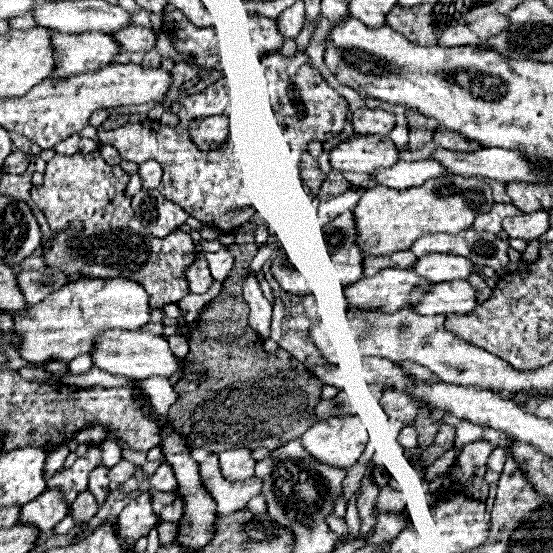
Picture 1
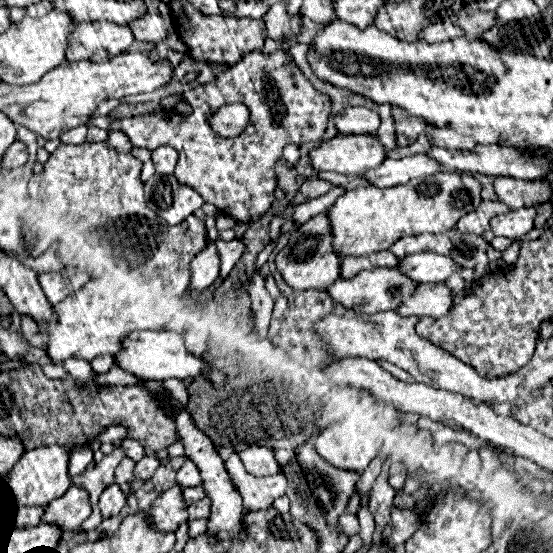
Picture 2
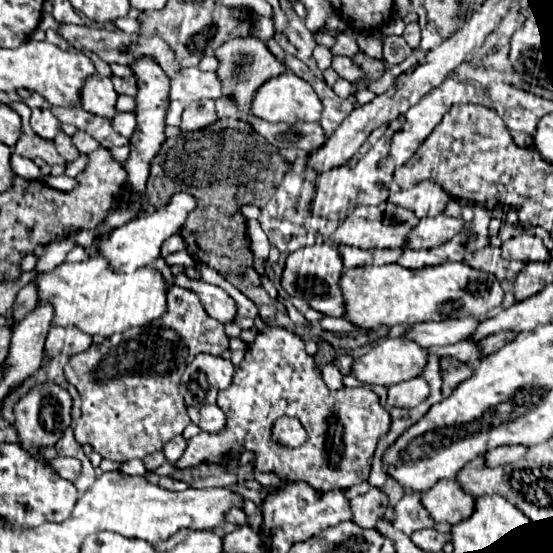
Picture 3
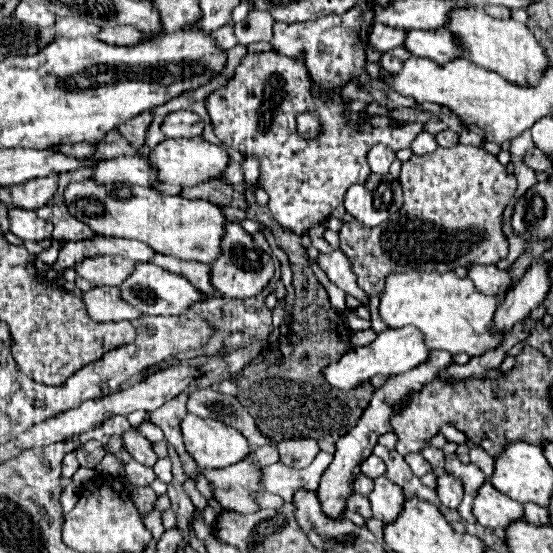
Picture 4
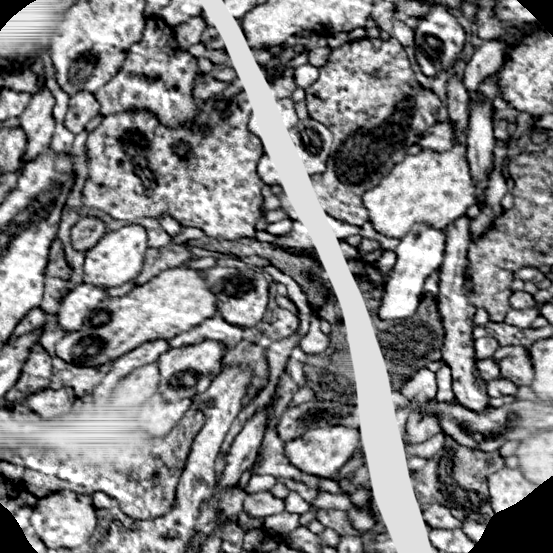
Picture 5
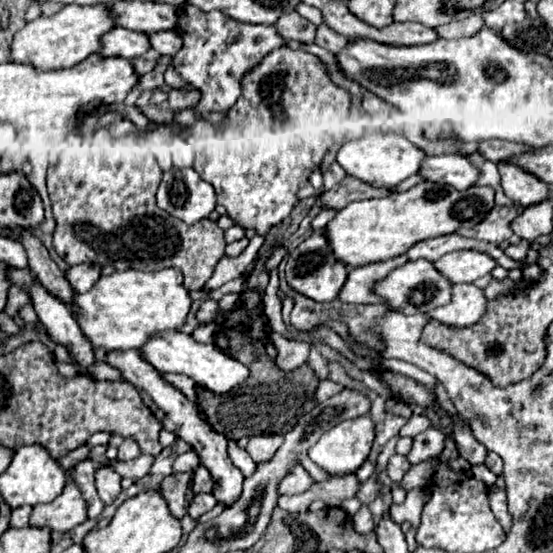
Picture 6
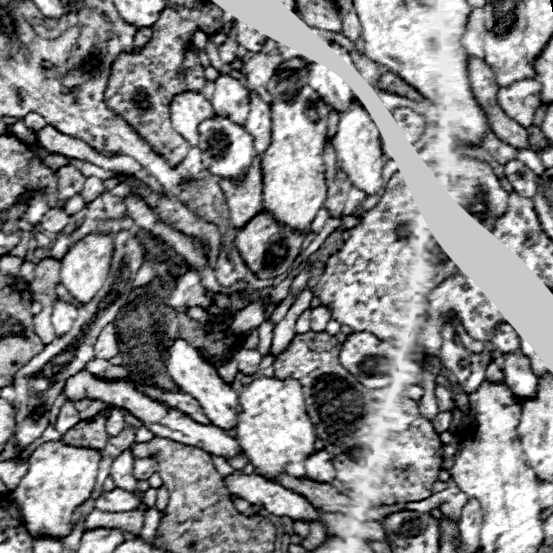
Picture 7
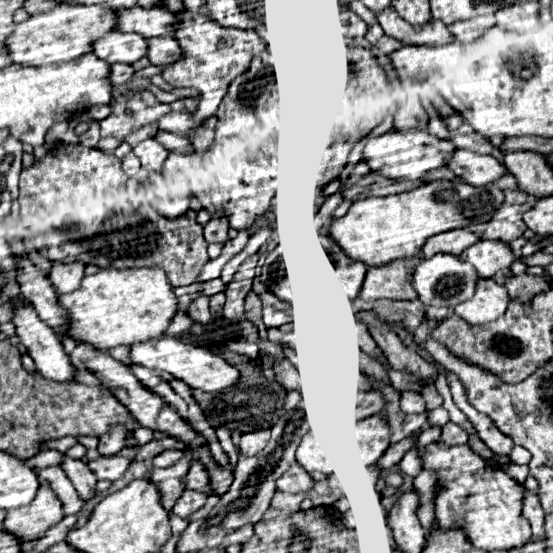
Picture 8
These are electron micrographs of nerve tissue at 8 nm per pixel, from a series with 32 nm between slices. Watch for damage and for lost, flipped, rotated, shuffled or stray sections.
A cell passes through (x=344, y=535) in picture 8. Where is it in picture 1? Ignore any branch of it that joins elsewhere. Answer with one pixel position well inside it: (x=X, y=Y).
(x=249, y=548)

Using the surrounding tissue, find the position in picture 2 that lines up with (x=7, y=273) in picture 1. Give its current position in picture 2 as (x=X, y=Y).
(x=24, y=273)

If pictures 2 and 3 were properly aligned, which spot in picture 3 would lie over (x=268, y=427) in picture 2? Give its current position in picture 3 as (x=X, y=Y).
(x=216, y=142)

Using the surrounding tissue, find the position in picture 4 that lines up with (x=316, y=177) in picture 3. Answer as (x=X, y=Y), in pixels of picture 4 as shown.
(x=206, y=359)

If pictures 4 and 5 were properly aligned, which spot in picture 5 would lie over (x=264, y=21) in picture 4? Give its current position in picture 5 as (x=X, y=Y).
(x=87, y=97)

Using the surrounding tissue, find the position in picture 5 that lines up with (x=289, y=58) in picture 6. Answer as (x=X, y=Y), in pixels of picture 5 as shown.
(x=100, y=133)

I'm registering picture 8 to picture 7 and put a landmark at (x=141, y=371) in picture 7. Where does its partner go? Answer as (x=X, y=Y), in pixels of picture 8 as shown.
(x=215, y=418)

